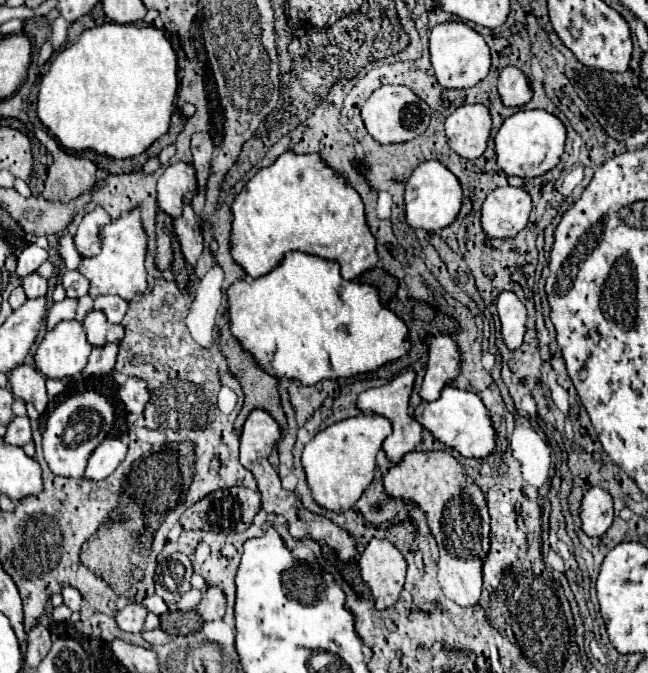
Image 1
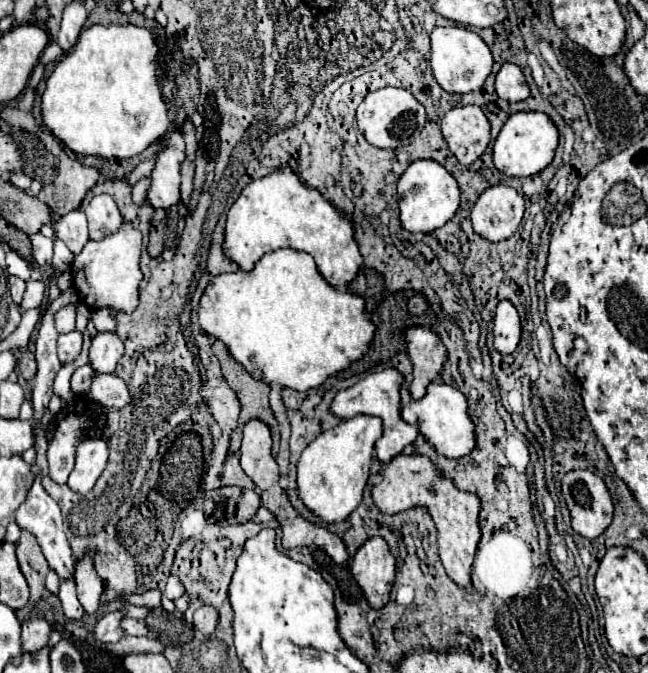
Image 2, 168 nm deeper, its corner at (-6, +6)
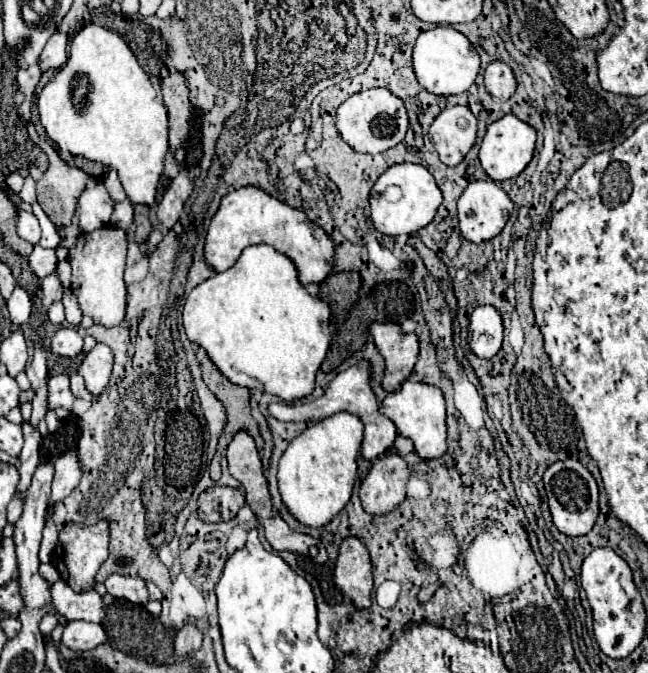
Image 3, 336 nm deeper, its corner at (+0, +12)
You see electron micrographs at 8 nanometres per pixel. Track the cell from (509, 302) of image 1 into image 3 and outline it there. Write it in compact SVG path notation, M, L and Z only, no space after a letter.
M477 306L469 316L467 346L479 358L493 358L503 342L503 320L493 306Z

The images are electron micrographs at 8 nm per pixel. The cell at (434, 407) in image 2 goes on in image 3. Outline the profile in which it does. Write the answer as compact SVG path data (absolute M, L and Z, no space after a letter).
M405 380L397 392L391 392L385 396L385 400L379 404L379 412L383 412L395 424L401 436L413 440L415 454L419 454L419 458L433 460L447 452L445 400L439 388L433 388L431 384Z

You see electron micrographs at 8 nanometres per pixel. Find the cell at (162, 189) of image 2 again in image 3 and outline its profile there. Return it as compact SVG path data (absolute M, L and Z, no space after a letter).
M93 23L85 25L71 40L67 64L43 88L37 100L41 124L47 130L47 136L59 146L59 150L65 150L73 156L85 156L87 160L101 162L107 168L115 168L119 174L119 182L133 204L151 206L155 202L165 152L169 148L167 108L153 88L149 76L139 66L131 48L118 33Z

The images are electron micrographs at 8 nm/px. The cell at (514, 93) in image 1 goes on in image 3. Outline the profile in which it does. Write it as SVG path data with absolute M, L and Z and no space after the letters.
M491 62L485 70L485 88L493 98L507 100L513 96L517 82L513 70L505 62Z

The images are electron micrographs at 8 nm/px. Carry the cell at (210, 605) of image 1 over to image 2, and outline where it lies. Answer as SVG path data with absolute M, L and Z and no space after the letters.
M203 604L193 612L193 626L203 636L211 636L219 624L219 612L211 604Z

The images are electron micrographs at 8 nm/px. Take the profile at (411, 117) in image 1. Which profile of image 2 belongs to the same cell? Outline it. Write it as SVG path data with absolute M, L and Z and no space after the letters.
M381 88L371 92L357 108L357 126L363 136L377 148L401 148L411 144L423 130L427 114L423 104L405 88Z

